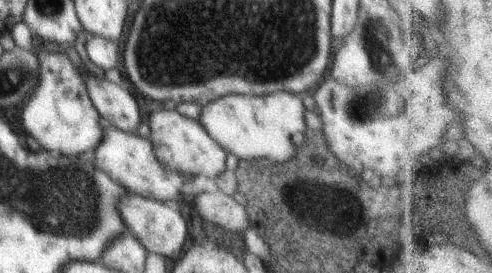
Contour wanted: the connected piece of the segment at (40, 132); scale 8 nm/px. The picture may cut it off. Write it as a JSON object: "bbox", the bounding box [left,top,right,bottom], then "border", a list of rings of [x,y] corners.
{"bbox":[23,46,103,156],"border":[[[39,46],[36,56],[39,60],[39,82],[23,108],[23,128],[51,152],[67,156],[89,150],[93,152],[103,140],[103,118],[87,94],[87,70],[77,66],[65,52],[51,52]]]}

